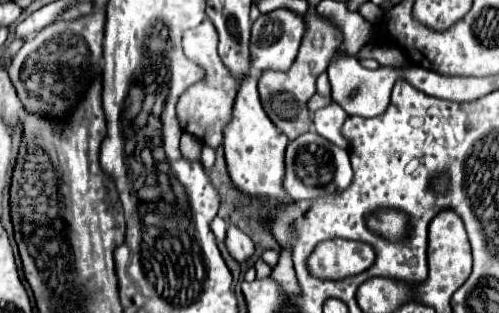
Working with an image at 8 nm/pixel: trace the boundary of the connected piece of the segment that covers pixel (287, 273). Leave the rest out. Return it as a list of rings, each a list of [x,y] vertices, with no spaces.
[[[289,247],[281,249],[279,263],[273,267],[271,277],[275,277],[275,281],[279,281],[283,285],[283,289],[287,289],[287,293],[299,293],[299,287],[295,285],[295,269],[291,263],[291,249]]]

